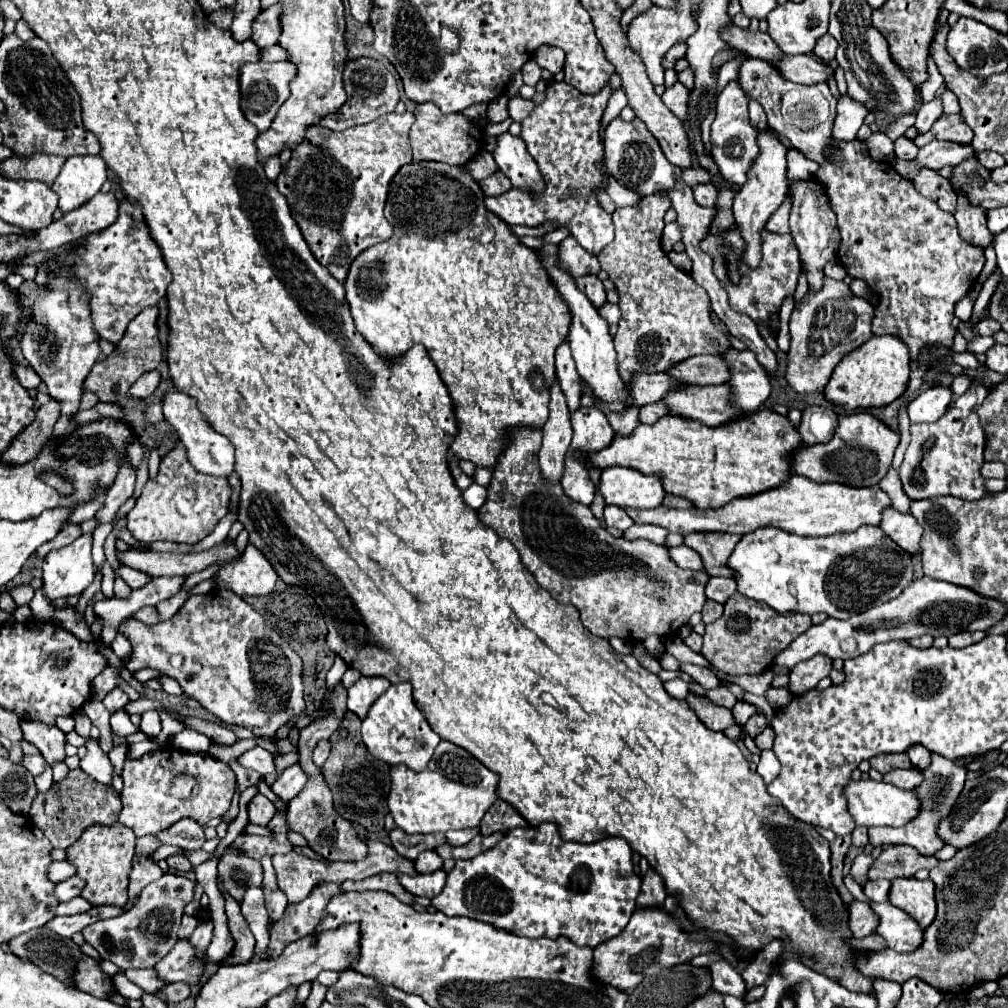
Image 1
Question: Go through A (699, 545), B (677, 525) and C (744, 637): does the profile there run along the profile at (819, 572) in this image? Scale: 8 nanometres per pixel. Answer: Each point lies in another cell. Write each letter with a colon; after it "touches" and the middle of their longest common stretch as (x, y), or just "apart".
A: touches (730, 555)
B: touches (809, 536)
C: touches (771, 607)

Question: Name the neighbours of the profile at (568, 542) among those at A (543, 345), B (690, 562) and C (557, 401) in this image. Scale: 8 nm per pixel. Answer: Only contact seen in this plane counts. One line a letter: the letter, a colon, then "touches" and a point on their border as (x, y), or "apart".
A: touches (505, 434)
B: touches (679, 566)
C: touches (538, 461)

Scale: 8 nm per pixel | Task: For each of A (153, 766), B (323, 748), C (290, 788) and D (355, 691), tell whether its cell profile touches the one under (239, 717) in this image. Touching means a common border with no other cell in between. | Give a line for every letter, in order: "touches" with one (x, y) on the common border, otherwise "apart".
A: apart
B: apart
C: apart
D: apart

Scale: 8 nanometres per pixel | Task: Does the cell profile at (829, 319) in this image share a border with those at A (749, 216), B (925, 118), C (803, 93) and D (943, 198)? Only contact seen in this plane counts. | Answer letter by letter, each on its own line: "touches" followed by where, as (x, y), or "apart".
A: apart
B: apart
C: touches (872, 320)
D: apart

